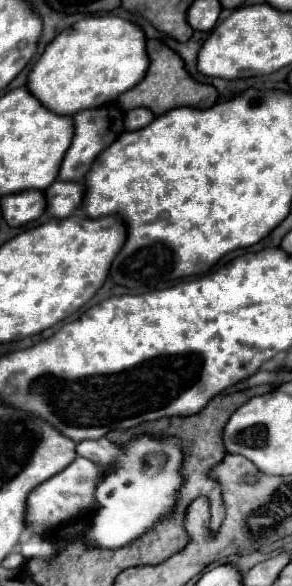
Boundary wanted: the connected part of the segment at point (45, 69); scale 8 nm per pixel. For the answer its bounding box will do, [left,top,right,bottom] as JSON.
[26,16,148,116]

